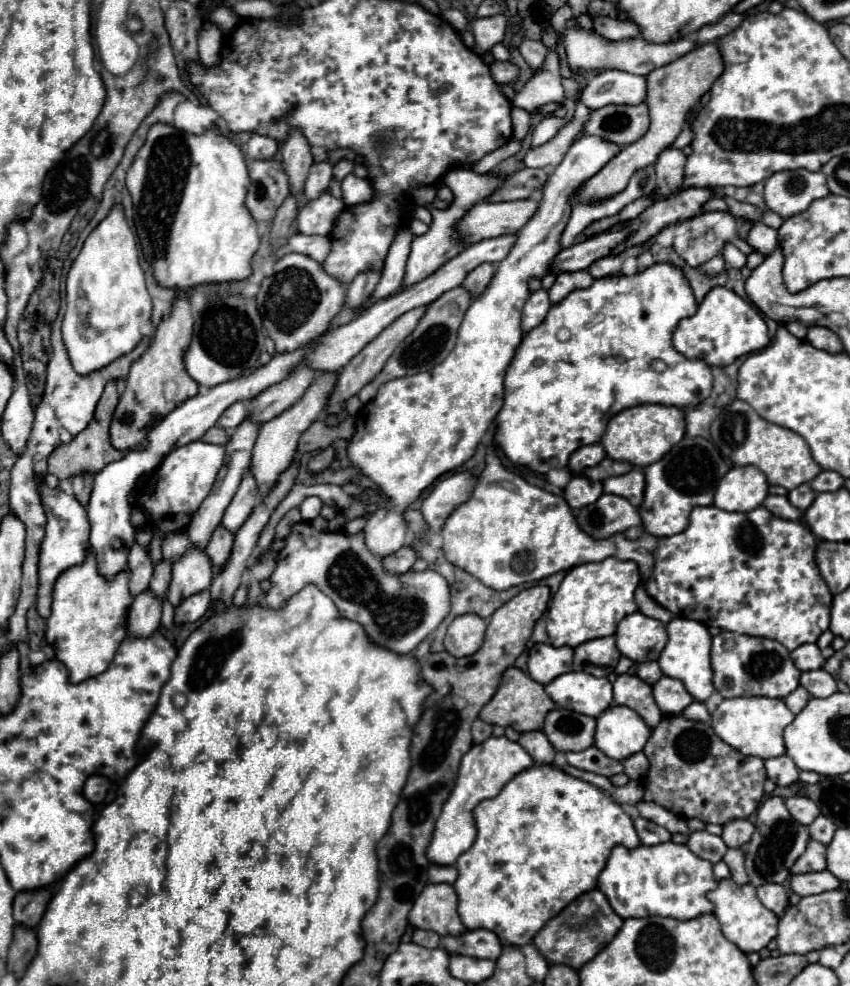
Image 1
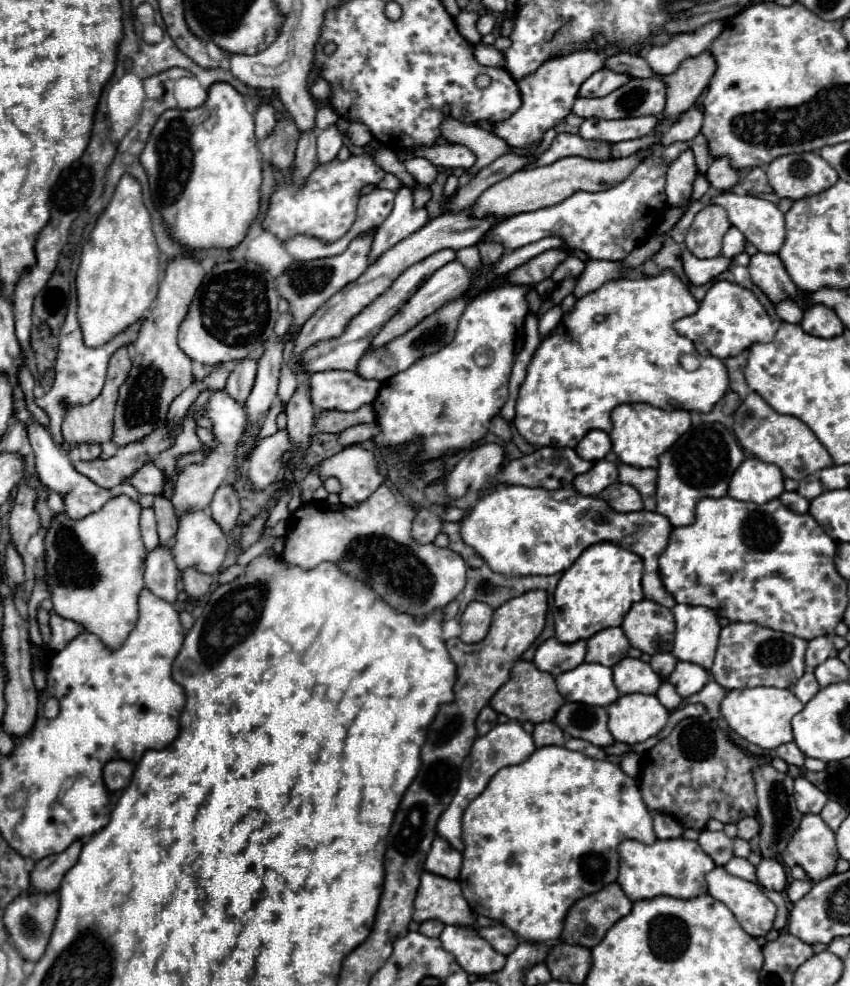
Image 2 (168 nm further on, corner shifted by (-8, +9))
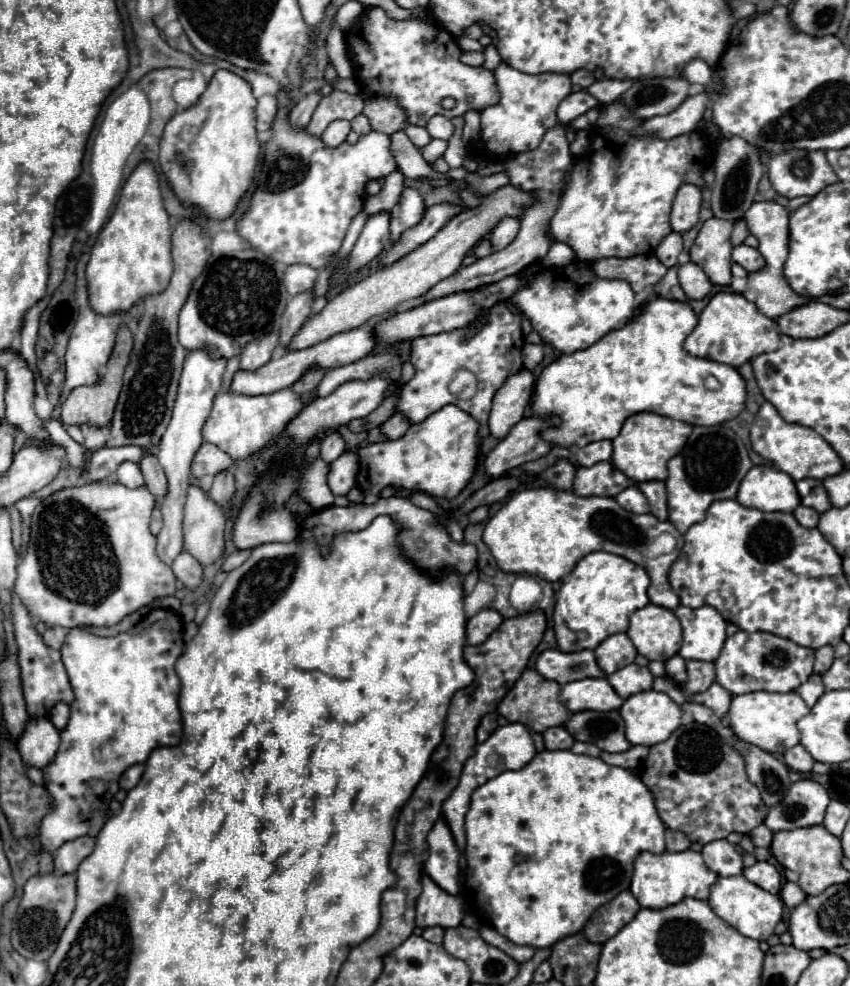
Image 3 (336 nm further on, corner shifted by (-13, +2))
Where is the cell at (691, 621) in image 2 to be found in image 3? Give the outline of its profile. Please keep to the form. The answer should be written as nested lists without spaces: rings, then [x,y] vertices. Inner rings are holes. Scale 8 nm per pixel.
[[[678,606],[674,614],[684,628],[684,640],[678,654],[686,660],[714,662],[726,640],[726,620],[710,606],[696,610]]]

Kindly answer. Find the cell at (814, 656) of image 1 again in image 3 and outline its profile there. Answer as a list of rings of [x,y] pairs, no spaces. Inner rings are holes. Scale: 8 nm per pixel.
[[[832,646],[818,648],[816,650],[816,662],[814,662],[814,674],[824,674],[832,662],[834,662],[834,648]]]

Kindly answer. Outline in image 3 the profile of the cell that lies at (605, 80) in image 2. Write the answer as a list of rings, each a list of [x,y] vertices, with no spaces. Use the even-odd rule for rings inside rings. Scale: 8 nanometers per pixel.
[[[572,92],[570,96],[566,96],[566,100],[562,100],[560,108],[558,108],[558,122],[568,126],[572,120],[576,120],[578,116],[582,116],[584,112],[588,112],[590,108],[596,108],[598,100],[594,96],[590,96],[588,92]]]

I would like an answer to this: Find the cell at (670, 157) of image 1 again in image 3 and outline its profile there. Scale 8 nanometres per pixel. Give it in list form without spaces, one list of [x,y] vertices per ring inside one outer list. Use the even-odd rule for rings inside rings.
[[[694,184],[680,186],[674,206],[672,206],[672,214],[670,214],[672,230],[680,234],[690,230],[698,222],[700,204],[702,204],[702,194]]]

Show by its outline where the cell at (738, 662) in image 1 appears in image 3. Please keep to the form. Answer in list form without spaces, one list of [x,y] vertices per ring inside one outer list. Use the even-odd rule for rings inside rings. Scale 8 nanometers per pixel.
[[[736,632],[724,642],[720,656],[714,660],[716,666],[716,682],[726,688],[730,694],[746,694],[756,690],[766,692],[792,692],[800,684],[804,684],[812,674],[814,650],[794,644],[792,640],[756,632]]]

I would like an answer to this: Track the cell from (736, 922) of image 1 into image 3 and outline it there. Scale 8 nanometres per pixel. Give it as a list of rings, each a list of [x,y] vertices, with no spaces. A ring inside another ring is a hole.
[[[720,876],[712,886],[708,904],[714,910],[714,914],[718,914],[724,922],[728,922],[740,934],[754,940],[768,940],[774,934],[774,928],[782,920],[784,912],[784,904],[778,896],[758,888],[756,884],[748,882],[744,876],[728,876],[728,878]]]

